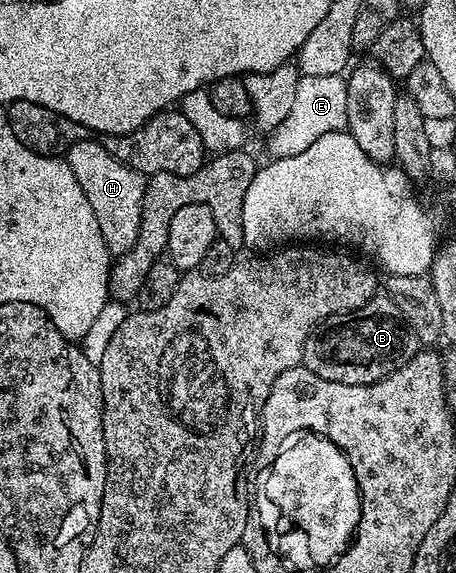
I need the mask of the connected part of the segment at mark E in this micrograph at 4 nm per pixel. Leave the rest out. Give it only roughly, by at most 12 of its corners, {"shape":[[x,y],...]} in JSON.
{"shape":[[340,75],[300,76],[272,158],[301,155],[347,128]]}

